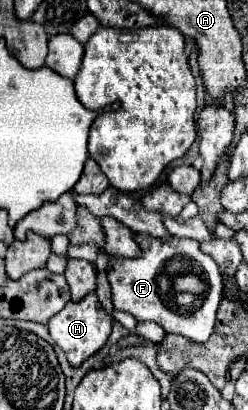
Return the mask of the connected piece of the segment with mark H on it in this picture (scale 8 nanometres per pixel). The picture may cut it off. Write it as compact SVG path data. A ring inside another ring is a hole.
M88 293L78 303L68 301L66 307L48 321L46 327L52 335L52 339L56 341L56 345L66 353L70 365L80 367L82 361L86 361L90 355L100 351L104 347L104 343L108 341L110 331L112 331L112 317L102 309L98 297L94 293Z

